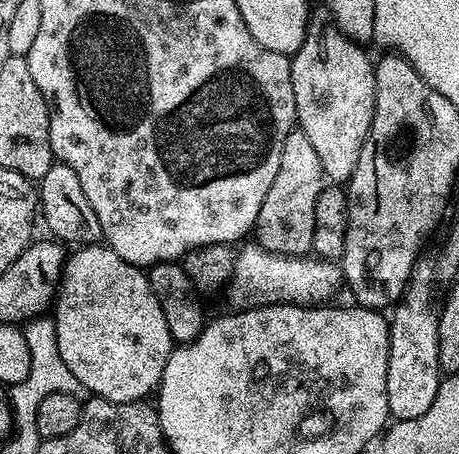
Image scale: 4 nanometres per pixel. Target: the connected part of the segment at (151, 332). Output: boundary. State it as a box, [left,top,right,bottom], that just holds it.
[54,244,174,404]

